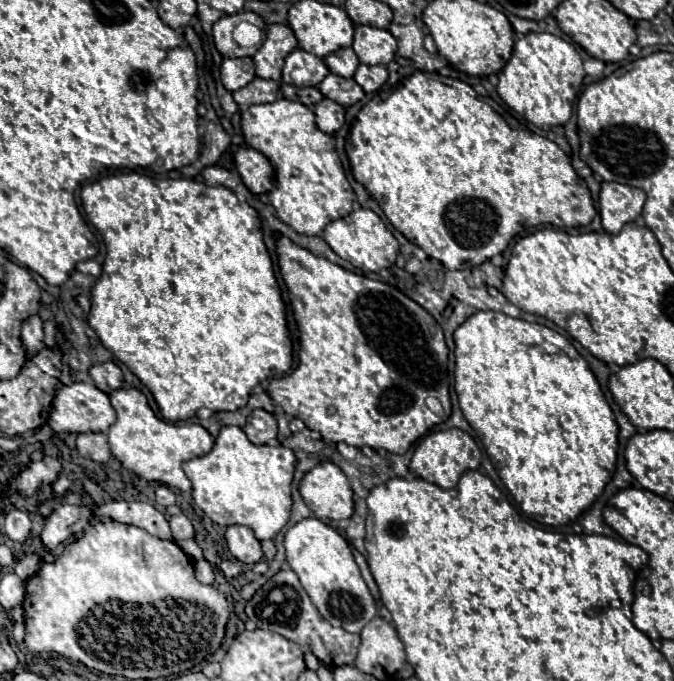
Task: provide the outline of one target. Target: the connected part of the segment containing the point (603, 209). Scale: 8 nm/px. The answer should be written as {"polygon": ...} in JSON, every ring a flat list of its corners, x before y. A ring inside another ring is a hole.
{"polygon":[[601,183,599,213,603,229,611,235,619,233,625,223,635,221,645,205,645,193,637,187,621,183]]}

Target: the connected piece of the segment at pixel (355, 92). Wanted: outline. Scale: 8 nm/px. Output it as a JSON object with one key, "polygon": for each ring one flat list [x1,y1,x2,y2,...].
{"polygon":[[333,73,327,75,327,77,321,81,319,91,321,91,327,99,331,99,331,101,343,105,343,107,361,101,363,95,365,95,363,89,355,83,355,79,345,79,345,77,339,77,339,75,333,75]]}

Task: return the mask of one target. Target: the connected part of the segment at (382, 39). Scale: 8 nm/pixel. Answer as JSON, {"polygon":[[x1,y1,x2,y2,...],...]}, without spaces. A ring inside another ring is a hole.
{"polygon":[[369,25,355,27,353,51,365,65,387,65,395,55,397,41,387,29,377,29]]}

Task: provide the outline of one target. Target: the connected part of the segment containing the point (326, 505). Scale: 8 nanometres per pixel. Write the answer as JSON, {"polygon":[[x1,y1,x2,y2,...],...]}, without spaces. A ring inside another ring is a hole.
{"polygon":[[319,463,305,473,299,485,305,505,319,519,349,519,353,515,353,491,343,471,331,463]]}

